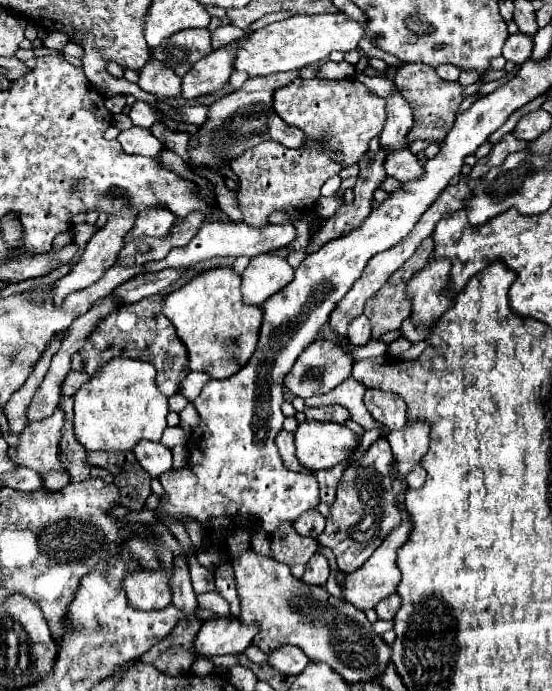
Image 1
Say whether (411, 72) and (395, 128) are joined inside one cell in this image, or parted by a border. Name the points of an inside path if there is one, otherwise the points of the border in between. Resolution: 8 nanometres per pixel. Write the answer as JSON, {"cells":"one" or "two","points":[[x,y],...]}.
{"cells":"two","points":[[398,92],[402,94],[402,97],[413,109],[414,126],[410,129],[407,136],[410,144]]}

